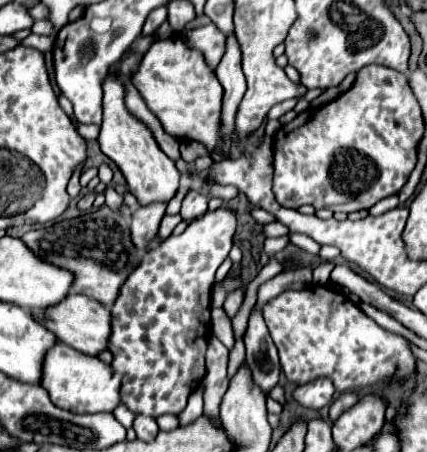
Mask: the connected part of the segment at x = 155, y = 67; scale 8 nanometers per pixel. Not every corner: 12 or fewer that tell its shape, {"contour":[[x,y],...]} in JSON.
{"contour":[[174,34],[132,84],[164,130],[218,144],[222,86]]}

